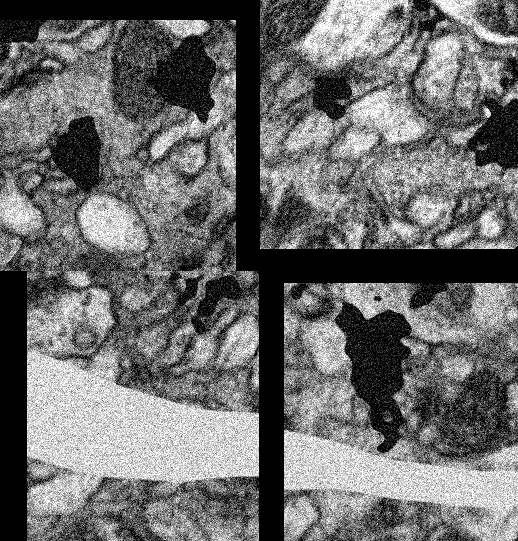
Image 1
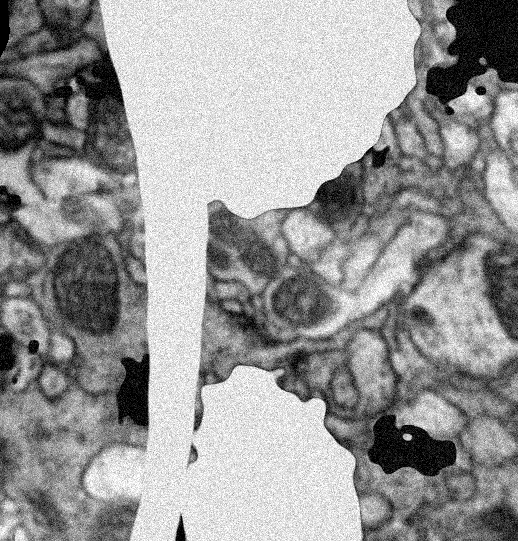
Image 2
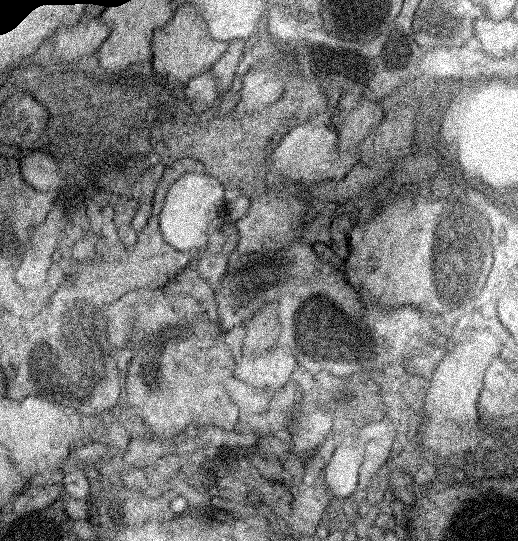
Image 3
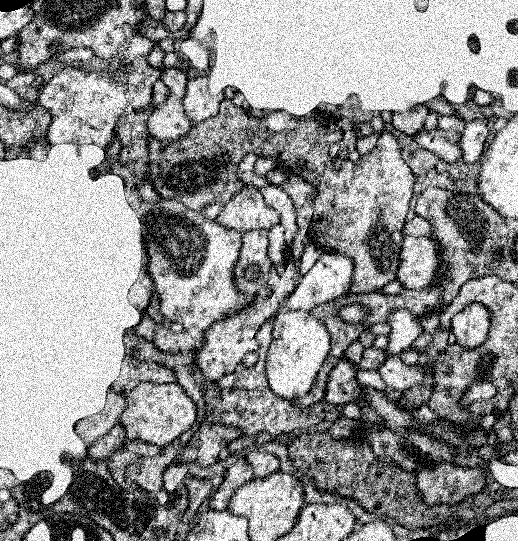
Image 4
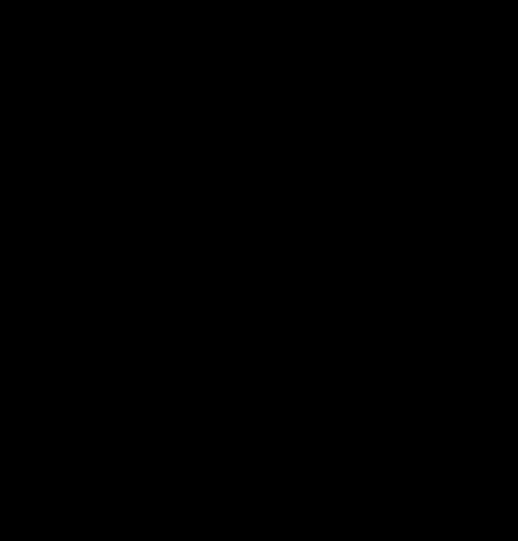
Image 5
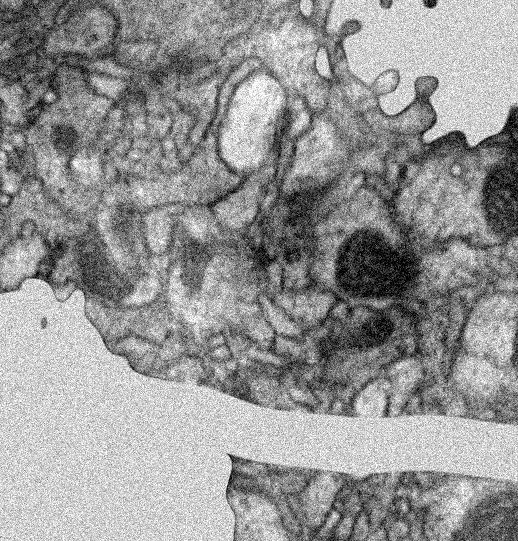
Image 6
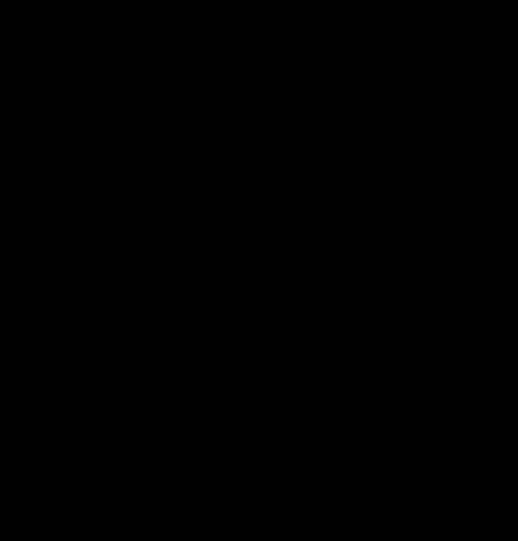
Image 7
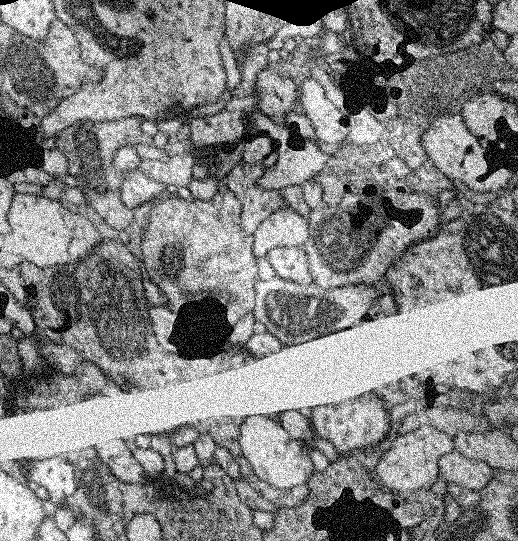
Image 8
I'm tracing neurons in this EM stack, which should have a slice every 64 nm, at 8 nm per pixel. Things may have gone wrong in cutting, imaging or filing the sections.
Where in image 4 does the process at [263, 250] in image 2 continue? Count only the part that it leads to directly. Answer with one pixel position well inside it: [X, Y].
[362, 207]

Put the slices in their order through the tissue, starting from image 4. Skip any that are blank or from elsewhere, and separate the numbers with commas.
4, 6, 3, 8, 1, 2

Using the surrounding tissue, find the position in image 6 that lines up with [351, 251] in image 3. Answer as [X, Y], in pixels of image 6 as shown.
[405, 183]

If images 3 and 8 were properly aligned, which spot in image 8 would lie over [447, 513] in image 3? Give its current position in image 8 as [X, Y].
[398, 32]

